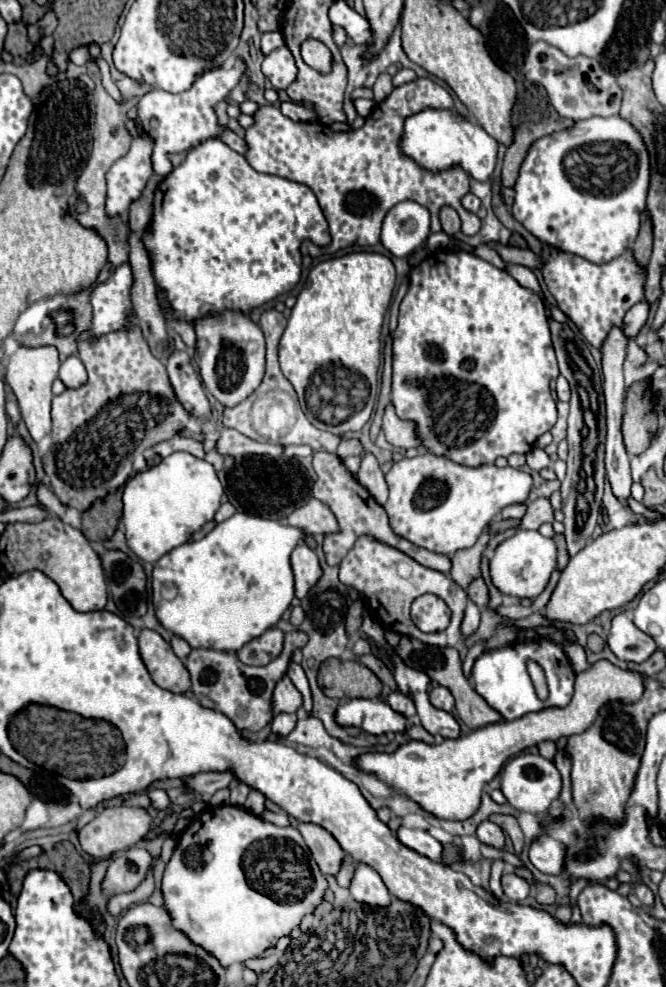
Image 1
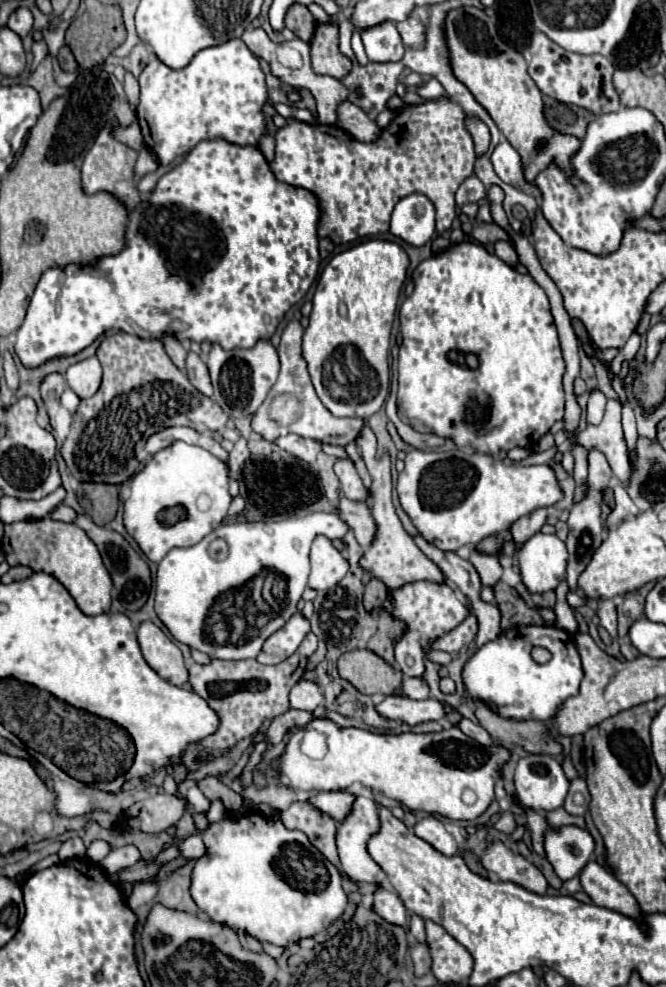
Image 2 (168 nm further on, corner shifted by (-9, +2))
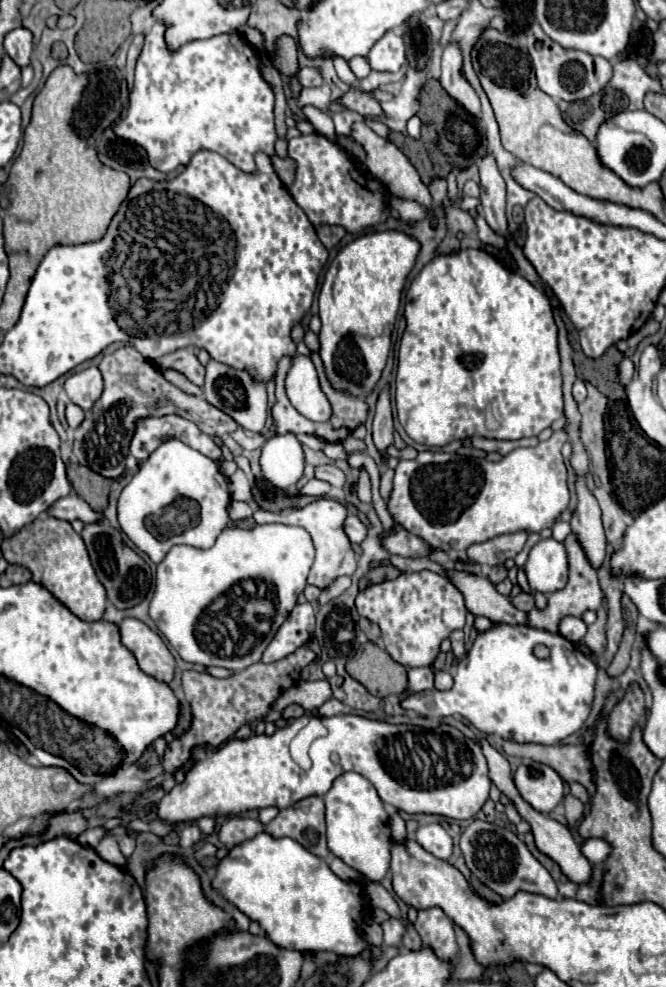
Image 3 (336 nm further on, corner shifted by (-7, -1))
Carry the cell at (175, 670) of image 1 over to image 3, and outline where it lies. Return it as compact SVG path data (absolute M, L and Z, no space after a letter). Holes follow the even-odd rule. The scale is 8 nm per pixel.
M126 617L120 625L120 641L122 645L136 657L138 667L164 683L170 683L174 677L174 657L160 639L158 633L154 633L146 623Z

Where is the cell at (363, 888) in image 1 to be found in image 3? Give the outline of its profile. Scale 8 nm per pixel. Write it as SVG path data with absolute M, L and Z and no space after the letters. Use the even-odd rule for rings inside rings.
M388 919L382 923L382 929L384 929L384 945L386 947L396 947L400 945L402 941L402 935L404 935L404 925L398 921L398 919Z

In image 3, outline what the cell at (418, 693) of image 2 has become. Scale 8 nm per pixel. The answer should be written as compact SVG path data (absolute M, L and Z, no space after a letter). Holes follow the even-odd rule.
M412 667L412 669L408 669L408 689L410 691L434 689L434 671L432 671L432 667Z

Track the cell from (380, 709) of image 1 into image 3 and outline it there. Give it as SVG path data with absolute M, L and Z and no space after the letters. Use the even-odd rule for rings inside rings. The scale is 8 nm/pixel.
M494 623L492 629L478 633L474 645L464 655L460 665L456 667L454 687L450 691L426 689L414 695L408 695L402 701L404 709L414 709L424 717L444 717L444 715L460 715L468 719L476 729L486 735L498 735L516 743L540 743L540 745L556 745L562 739L576 733L590 715L590 707L594 701L594 683L596 683L596 663L584 655L572 641L564 639L558 633L534 629L530 625L506 625ZM542 643L550 649L548 661L540 661L534 655L534 647Z

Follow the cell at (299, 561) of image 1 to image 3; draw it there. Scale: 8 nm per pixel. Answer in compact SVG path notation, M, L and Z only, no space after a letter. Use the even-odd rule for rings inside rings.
M318 499L302 509L294 509L294 511L282 511L282 513L272 513L272 511L264 511L258 509L254 513L256 523L284 523L284 525L296 525L304 527L316 547L316 559L314 565L310 569L308 575L308 583L316 585L320 589L326 589L336 577L340 575L352 575L356 571L356 555L352 549L352 543L348 539L348 535L344 533L344 521L348 517L348 509L346 505L342 505L340 501L334 499Z

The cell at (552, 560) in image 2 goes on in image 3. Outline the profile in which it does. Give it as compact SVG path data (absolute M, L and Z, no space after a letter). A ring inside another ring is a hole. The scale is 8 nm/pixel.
M552 537L538 541L528 555L524 571L534 591L548 595L564 589L568 583L568 559L564 543Z

